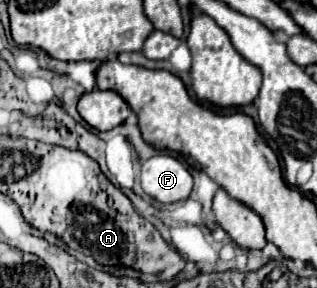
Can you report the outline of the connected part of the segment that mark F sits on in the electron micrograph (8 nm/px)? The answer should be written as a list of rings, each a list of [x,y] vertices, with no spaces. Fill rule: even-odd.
[[[156,155],[142,165],[142,189],[160,203],[176,203],[190,197],[194,179],[172,155]]]

